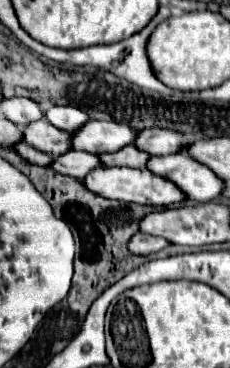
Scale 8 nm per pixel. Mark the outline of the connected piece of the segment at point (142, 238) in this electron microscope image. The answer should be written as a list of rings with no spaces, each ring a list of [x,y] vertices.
[[[136,233],[128,241],[128,251],[134,255],[150,255],[164,247],[166,247],[166,241],[162,237],[154,237],[154,235],[146,235],[146,233]]]

